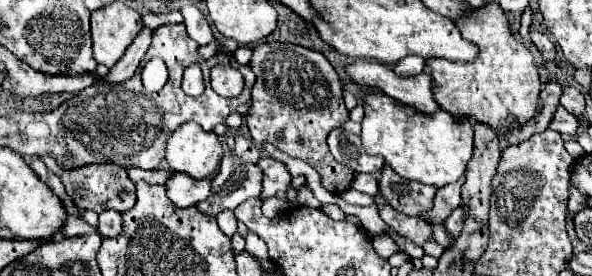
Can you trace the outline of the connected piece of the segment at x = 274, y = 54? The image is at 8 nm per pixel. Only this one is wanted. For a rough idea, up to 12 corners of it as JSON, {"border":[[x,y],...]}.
{"border":[[264,42],[246,114],[252,140],[348,190],[328,132],[348,120],[320,52]]}

